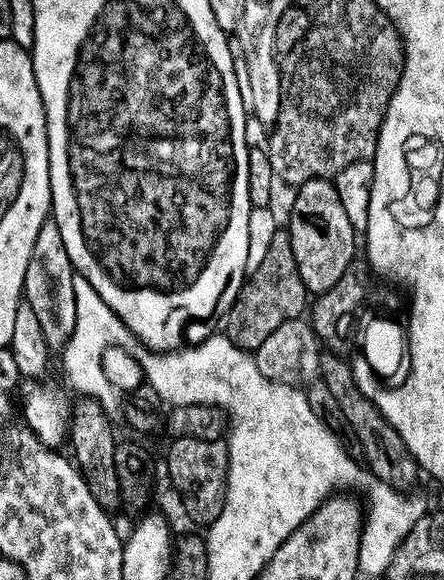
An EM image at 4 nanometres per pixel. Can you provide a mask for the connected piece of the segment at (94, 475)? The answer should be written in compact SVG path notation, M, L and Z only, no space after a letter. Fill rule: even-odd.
M81 397L80 403L76 402L71 407L71 421L68 424L67 441L72 442L72 454L75 465L86 480L86 488L90 488L90 496L98 500L103 510L115 512L121 509L120 489L118 476L114 472L114 448L118 435L112 431L112 422L109 411L105 410L99 402Z

